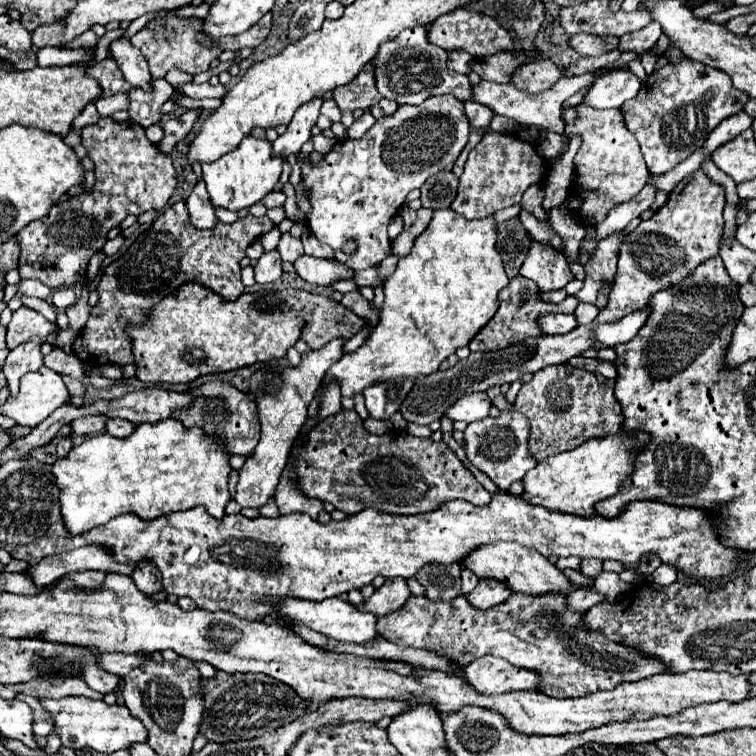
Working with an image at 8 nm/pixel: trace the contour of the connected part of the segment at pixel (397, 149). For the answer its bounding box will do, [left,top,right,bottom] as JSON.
[297,95,471,271]

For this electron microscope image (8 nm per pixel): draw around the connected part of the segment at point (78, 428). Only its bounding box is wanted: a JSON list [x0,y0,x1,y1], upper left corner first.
[71,415,109,435]

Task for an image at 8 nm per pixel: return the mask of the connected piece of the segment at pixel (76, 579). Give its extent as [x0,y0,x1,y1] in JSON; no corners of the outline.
[63,571,107,589]

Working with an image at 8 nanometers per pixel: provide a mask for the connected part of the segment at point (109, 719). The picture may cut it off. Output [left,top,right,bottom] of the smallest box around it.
[37,697,147,753]

